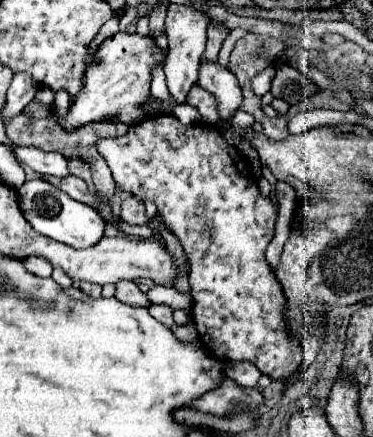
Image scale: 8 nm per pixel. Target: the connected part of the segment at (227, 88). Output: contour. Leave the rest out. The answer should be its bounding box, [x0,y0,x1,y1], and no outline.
[198,63,242,121]

